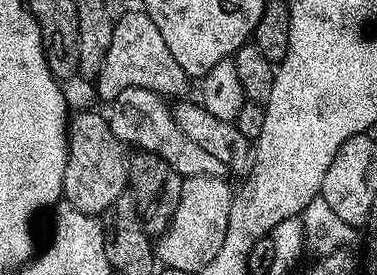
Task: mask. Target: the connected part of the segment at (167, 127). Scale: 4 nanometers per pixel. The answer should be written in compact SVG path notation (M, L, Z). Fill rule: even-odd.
M136 85L124 89L121 94L114 97L111 108L113 110L107 113L107 120L111 131L120 139L122 145L134 145L134 150L159 155L159 159L171 163L171 167L175 167L175 171L179 171L182 178L226 176L226 167L219 163L219 159L213 158L188 135L183 135L183 131L179 131L179 123L175 123L170 102L162 94L153 89L140 89Z

